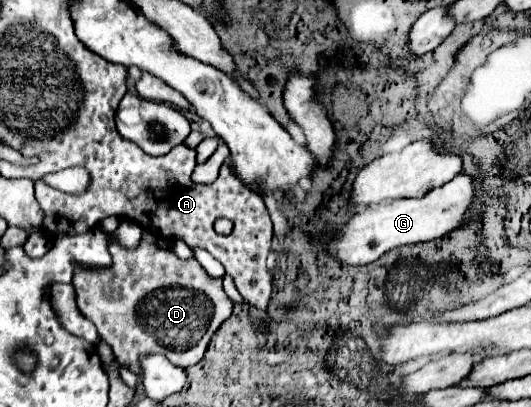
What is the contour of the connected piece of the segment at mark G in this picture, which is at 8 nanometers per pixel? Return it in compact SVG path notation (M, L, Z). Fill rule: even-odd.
M461 172L447 184L429 190L421 198L401 198L401 200L367 206L365 210L359 208L353 214L353 218L341 230L337 230L335 238L327 246L327 252L351 266L369 264L375 262L381 254L399 248L403 244L435 240L457 228L463 228L467 224L467 212L475 200L473 182L475 180L471 174Z

